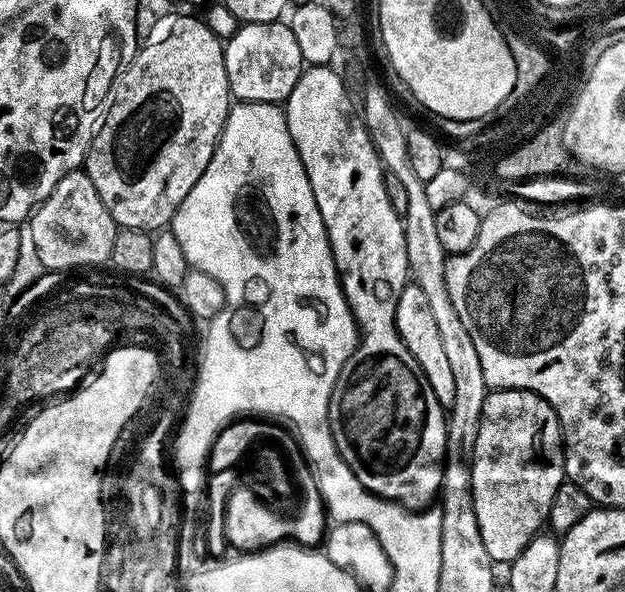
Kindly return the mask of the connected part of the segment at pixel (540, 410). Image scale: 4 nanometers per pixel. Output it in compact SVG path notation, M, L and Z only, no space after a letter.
M521 388L489 391L482 406L478 442L474 442L472 493L474 514L478 514L478 530L482 530L482 542L492 561L497 565L507 565L526 550L526 546L545 527L550 502L554 502L554 494L565 478L564 437L560 419L549 404L537 392L524 392Z

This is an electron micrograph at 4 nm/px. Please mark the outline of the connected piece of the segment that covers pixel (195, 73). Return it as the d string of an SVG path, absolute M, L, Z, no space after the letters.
M195 15L179 17L171 25L173 28L169 36L164 36L161 40L153 39L151 42L145 43L137 51L136 55L125 63L120 75L116 77L113 83L110 99L106 104L108 113L105 116L103 113L102 119L99 121L92 137L92 144L88 148L88 155L84 158L83 167L88 173L90 182L94 182L94 190L98 190L98 198L102 198L102 203L106 205L106 210L110 210L114 222L120 228L167 229L172 223L172 215L178 210L178 206L182 206L182 198L186 198L186 194L190 194L190 190L194 190L194 182L198 182L198 178L202 178L202 174L214 154L216 144L220 141L220 132L224 129L230 107L226 62L224 61L224 44L208 29L207 23L203 19L196 19Z

